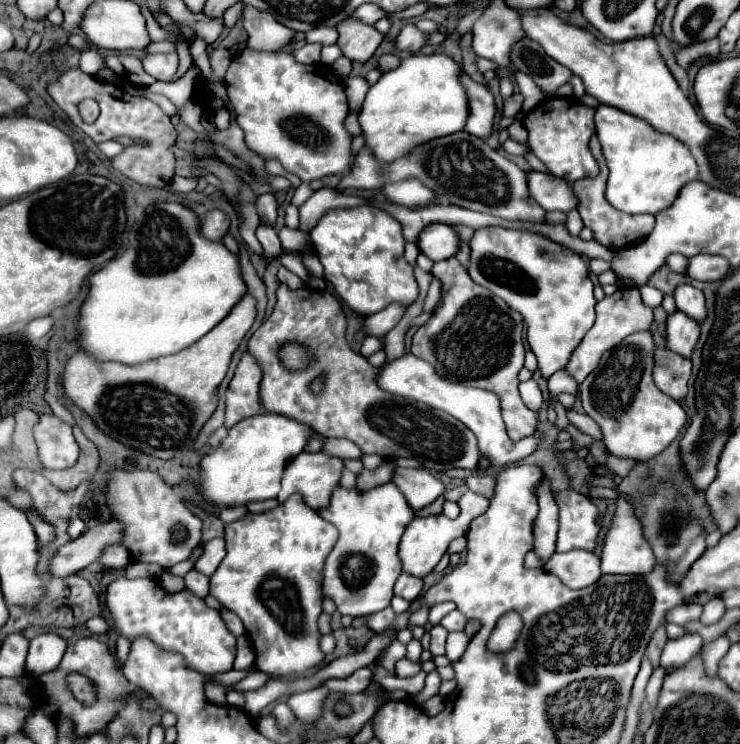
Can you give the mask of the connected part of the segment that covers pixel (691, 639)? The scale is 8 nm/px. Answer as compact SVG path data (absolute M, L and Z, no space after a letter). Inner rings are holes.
M687 633L681 639L669 639L661 655L661 667L681 667L697 649L701 649L701 637L697 633Z

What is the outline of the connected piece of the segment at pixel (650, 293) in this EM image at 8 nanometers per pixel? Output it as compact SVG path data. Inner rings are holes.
M645 285L645 287L641 287L639 291L641 291L643 301L645 301L649 307L657 307L657 305L661 305L661 301L663 301L663 293L661 293L659 289L655 289L655 287L651 287L651 285Z

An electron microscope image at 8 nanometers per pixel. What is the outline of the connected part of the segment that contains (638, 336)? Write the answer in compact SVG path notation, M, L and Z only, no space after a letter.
M649 331L633 333L629 335L619 347L605 351L601 357L599 367L579 385L579 397L583 401L585 413L597 421L597 425L603 431L603 443L607 451L615 457L625 457L625 459L635 459L635 461L649 461L661 451L665 451L671 441L679 435L681 427L687 421L687 415L683 407L673 401L669 395L657 391L651 371L653 371L653 355L655 355L655 343L653 335Z

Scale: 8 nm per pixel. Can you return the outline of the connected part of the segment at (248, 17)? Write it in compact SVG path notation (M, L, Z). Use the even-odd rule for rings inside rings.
M243 5L241 11L243 27L249 33L251 41L247 41L247 47L257 51L277 51L279 47L293 41L293 31L289 27L283 27L273 19L273 15L265 11L257 11L255 7Z

